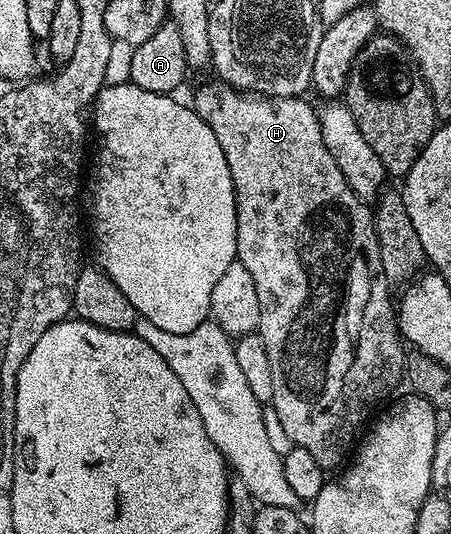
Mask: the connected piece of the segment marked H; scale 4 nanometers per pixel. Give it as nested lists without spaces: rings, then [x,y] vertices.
[[[212,79],[212,81],[211,81],[211,82],[209,82],[209,83],[208,83],[208,85],[203,85],[203,86],[201,86],[201,87],[200,87],[200,89],[199,89],[199,90],[197,90],[197,91],[196,91],[196,93],[195,93],[195,102],[193,102],[193,108],[194,108],[194,110],[195,110],[195,114],[196,114],[196,115],[198,115],[198,116],[199,116],[199,117],[200,117],[200,119],[201,119],[201,120],[202,120],[202,121],[204,121],[204,122],[205,122],[205,123],[209,123],[209,127],[210,127],[210,128],[211,128],[211,130],[212,130],[212,131],[213,131],[213,135],[217,135],[217,143],[221,143],[221,151],[225,151],[225,159],[226,159],[226,160],[227,160],[227,162],[228,162],[228,163],[229,163],[229,175],[233,175],[233,187],[234,187],[234,188],[235,188],[235,202],[236,202],[236,203],[237,203],[237,251],[236,251],[236,252],[235,252],[235,255],[236,255],[236,258],[237,258],[237,260],[239,260],[239,262],[240,262],[240,263],[242,263],[242,264],[243,264],[243,266],[244,266],[244,267],[245,267],[245,271],[249,271],[249,276],[250,276],[250,277],[252,277],[252,278],[253,278],[253,287],[257,287],[257,299],[258,299],[258,300],[259,300],[259,302],[260,302],[260,303],[261,303],[261,315],[260,315],[260,316],[259,316],[259,328],[258,328],[258,330],[257,330],[257,331],[258,331],[258,332],[259,332],[259,334],[260,334],[260,335],[261,335],[261,339],[265,339],[265,351],[266,351],[266,353],[267,353],[267,354],[268,354],[268,355],[269,355],[269,367],[270,367],[270,369],[272,369],[272,371],[273,371],[273,399],[272,399],[272,400],[271,400],[271,401],[270,401],[270,402],[269,402],[269,405],[270,405],[270,408],[273,408],[273,409],[275,409],[275,410],[276,410],[276,411],[277,411],[277,419],[281,419],[281,427],[285,427],[285,431],[286,431],[286,432],[287,432],[287,433],[288,433],[288,435],[289,435],[289,439],[290,439],[290,440],[291,440],[291,443],[292,443],[292,446],[295,446],[295,447],[298,447],[298,448],[301,448],[301,449],[304,449],[304,450],[305,450],[305,451],[309,451],[309,455],[313,455],[313,459],[317,459],[317,463],[318,463],[318,464],[319,464],[319,465],[320,465],[320,467],[322,467],[322,469],[323,469],[323,470],[325,470],[325,471],[331,471],[331,469],[335,469],[335,468],[336,468],[336,469],[335,469],[335,470],[338,470],[338,469],[339,469],[339,468],[340,468],[340,466],[342,466],[342,465],[343,465],[343,464],[344,464],[344,461],[343,461],[343,456],[345,456],[345,455],[346,455],[346,453],[347,453],[347,448],[349,448],[349,447],[350,447],[350,445],[351,445],[351,440],[353,440],[353,439],[354,439],[354,437],[355,437],[355,432],[357,432],[357,431],[358,431],[358,429],[359,429],[359,424],[361,424],[361,423],[362,423],[362,421],[363,421],[363,420],[365,420],[365,419],[366,419],[366,417],[367,417],[367,416],[369,416],[369,415],[370,415],[370,413],[371,413],[371,408],[373,408],[373,407],[374,407],[374,405],[375,405],[375,404],[377,404],[377,403],[378,403],[378,401],[379,401],[379,400],[381,400],[381,399],[382,399],[382,397],[383,397],[383,396],[385,396],[385,395],[386,395],[386,393],[387,393],[387,392],[389,392],[389,391],[390,391],[390,389],[391,389],[391,388],[393,388],[393,387],[394,387],[394,385],[395,385],[395,384],[397,384],[397,383],[398,383],[398,381],[400,381],[400,382],[402,382],[402,381],[403,381],[403,380],[404,380],[404,377],[405,377],[405,352],[404,352],[404,353],[403,353],[403,349],[404,349],[404,350],[405,350],[405,345],[404,345],[404,342],[403,342],[403,341],[402,341],[402,340],[401,340],[401,338],[400,338],[400,336],[399,336],[399,326],[398,326],[398,324],[397,324],[397,309],[396,309],[396,306],[395,306],[395,305],[394,305],[394,304],[393,304],[393,297],[392,297],[392,301],[391,301],[391,293],[392,293],[392,290],[391,290],[391,289],[390,289],[390,288],[389,288],[389,286],[388,286],[388,284],[387,284],[387,277],[386,277],[386,276],[385,276],[385,275],[384,275],[384,274],[383,274],[383,270],[382,270],[382,269],[380,269],[380,267],[379,267],[379,262],[378,262],[378,259],[379,259],[379,240],[378,240],[378,239],[377,239],[377,235],[376,235],[376,234],[375,234],[375,214],[374,214],[374,212],[373,212],[373,209],[372,209],[372,206],[371,206],[371,205],[370,205],[370,204],[368,204],[368,202],[366,202],[366,201],[362,201],[362,200],[361,200],[361,198],[359,198],[359,196],[358,196],[358,195],[356,195],[356,193],[354,193],[354,192],[353,192],[353,190],[352,190],[352,189],[351,189],[351,188],[350,188],[350,187],[349,187],[349,183],[345,183],[345,175],[341,175],[341,167],[337,167],[337,163],[336,163],[336,162],[335,162],[335,160],[334,160],[334,159],[333,159],[333,155],[329,155],[329,147],[325,147],[325,139],[323,139],[323,138],[322,138],[322,137],[321,137],[321,123],[320,123],[320,122],[319,122],[319,114],[318,114],[318,112],[317,112],[317,109],[316,109],[316,106],[314,106],[314,107],[313,107],[313,106],[311,106],[311,105],[310,105],[310,103],[309,103],[309,102],[307,102],[307,99],[304,99],[304,98],[303,98],[303,97],[281,97],[281,98],[278,98],[278,99],[260,99],[260,98],[259,98],[259,97],[258,97],[258,96],[255,96],[255,95],[241,95],[241,93],[240,93],[240,90],[237,90],[237,89],[234,89],[234,87],[233,87],[233,86],[231,86],[231,85],[229,85],[229,84],[226,84],[226,83],[224,83],[224,82],[222,82],[222,81],[220,81],[220,80],[218,80],[218,79]]]

